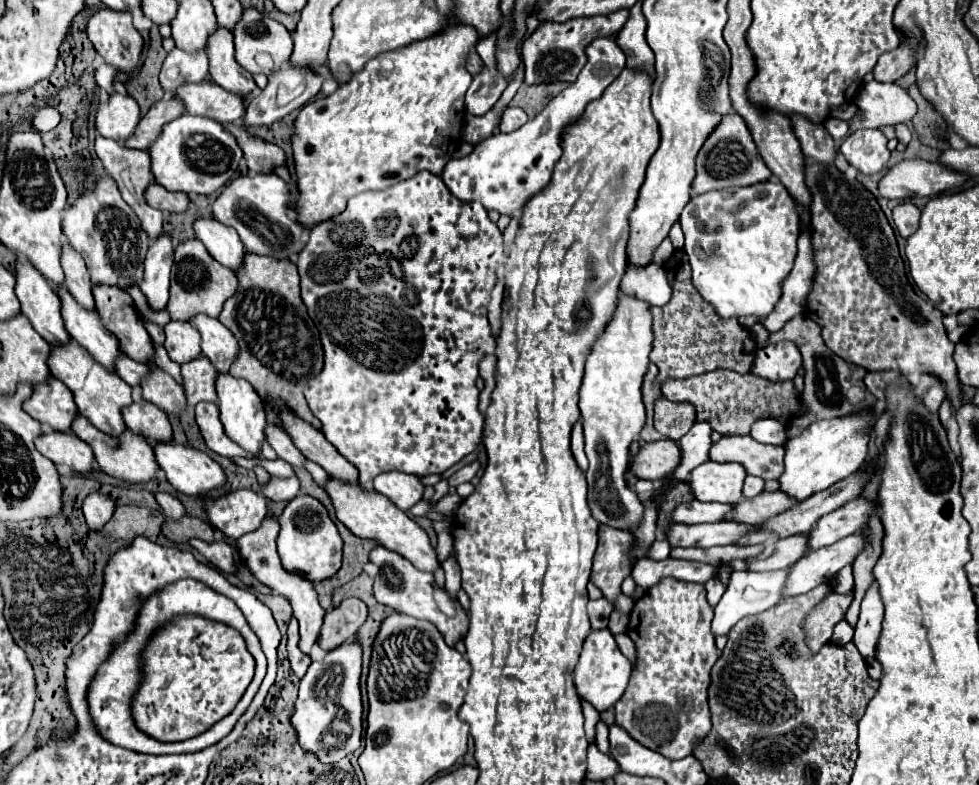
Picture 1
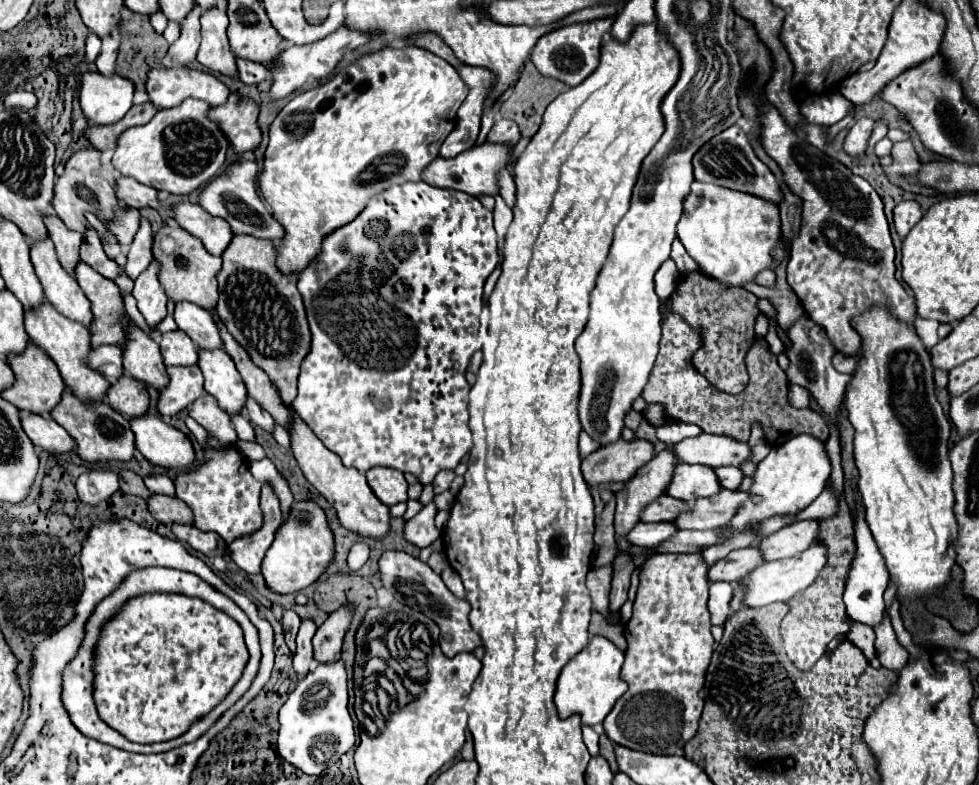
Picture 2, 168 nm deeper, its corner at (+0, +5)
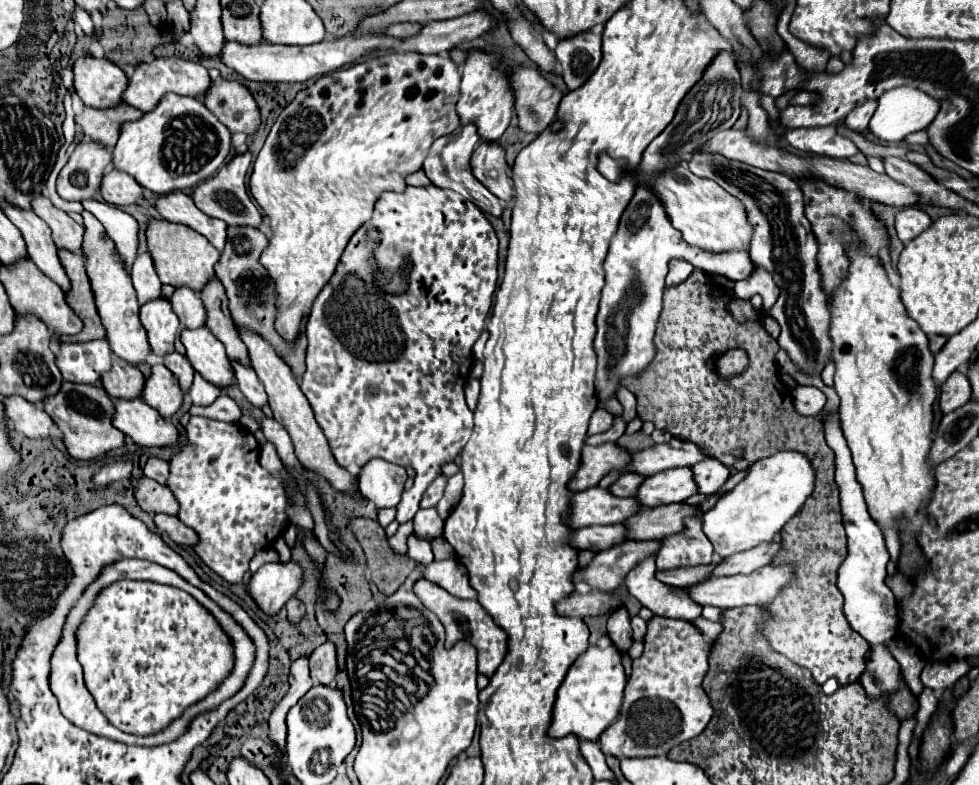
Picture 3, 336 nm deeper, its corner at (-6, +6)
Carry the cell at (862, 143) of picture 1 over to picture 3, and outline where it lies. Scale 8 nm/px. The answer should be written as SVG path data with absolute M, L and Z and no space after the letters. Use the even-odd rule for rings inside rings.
M867 101L867 103L859 105L855 111L851 111L851 113L845 117L847 127L853 129L853 131L869 133L869 121L871 121L875 109L877 109L877 101Z

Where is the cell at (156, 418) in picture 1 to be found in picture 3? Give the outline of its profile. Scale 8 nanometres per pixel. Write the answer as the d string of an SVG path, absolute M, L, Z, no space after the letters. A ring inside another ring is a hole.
M119 357L113 359L111 371L107 371L107 375L101 375L101 381L103 389L113 401L139 399L145 387L145 377L141 375L141 371L135 365L123 363Z

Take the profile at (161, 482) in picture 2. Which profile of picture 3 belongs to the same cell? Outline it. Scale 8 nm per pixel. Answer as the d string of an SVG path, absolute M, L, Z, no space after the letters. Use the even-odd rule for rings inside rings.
M149 457L143 473L145 473L145 477L155 479L157 483L165 485L167 477L169 477L169 463L163 461L163 459L157 459L157 457Z

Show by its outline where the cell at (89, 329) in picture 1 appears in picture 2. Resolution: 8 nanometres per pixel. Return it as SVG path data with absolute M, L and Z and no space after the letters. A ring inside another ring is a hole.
M49 238L35 240L29 246L31 262L35 274L43 286L45 298L67 318L81 322L83 326L91 324L91 306L89 300L83 296L79 284L73 276L65 276L61 264L57 264L57 254L53 242Z

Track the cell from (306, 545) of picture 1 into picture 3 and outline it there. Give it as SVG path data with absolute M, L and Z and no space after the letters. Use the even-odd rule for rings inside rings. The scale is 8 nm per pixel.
M297 561L267 563L249 581L247 591L257 605L267 613L275 615L301 587L303 567Z

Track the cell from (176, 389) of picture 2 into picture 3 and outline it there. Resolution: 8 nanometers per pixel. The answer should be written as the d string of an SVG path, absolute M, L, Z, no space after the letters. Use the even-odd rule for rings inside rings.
M155 365L151 377L145 383L141 399L151 405L161 417L169 419L179 411L185 391L181 389L175 375L165 365Z

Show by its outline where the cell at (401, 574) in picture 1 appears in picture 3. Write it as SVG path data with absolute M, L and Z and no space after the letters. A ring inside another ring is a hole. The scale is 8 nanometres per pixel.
M417 579L413 583L413 591L415 595L419 597L419 601L429 609L433 611L439 621L443 623L445 631L447 631L447 641L445 641L445 647L453 647L457 641L467 641L471 643L477 653L479 653L479 673L491 677L495 673L495 667L499 667L499 663L503 661L503 655L505 655L505 647L507 647L507 637L505 637L505 631L501 631L501 627L497 627L493 623L493 619L483 611L483 607L479 607L477 601L473 599L457 599L453 595L449 595L443 587L439 587L437 583L431 583L429 579Z

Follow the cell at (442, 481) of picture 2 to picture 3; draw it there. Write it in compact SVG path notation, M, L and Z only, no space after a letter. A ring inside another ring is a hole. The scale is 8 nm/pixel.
M439 475L439 479L435 479L435 483L431 483L431 487L425 491L423 499L421 499L421 507L435 507L439 503L439 499L443 497L443 491L447 487L447 475Z

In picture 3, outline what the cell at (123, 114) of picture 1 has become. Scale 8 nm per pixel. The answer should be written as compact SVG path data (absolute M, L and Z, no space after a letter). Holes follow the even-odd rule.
M91 55L81 57L73 65L75 91L79 99L95 109L111 109L121 103L129 79L109 59L95 59Z

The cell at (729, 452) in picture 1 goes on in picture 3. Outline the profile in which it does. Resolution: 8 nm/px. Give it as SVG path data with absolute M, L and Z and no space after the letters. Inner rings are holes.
M673 437L663 445L653 445L645 451L633 455L631 471L641 475L655 475L673 467L693 467L699 461L709 459L709 455L695 443Z

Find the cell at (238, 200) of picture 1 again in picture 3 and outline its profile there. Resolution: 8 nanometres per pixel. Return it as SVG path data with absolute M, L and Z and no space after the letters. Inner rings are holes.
M243 153L243 155L237 155L233 157L227 165L223 165L211 179L203 181L195 193L193 193L193 199L195 203L201 207L203 213L207 213L209 217L217 217L217 219L223 219L227 225L231 227L243 227L243 225L249 225L249 227L261 227L263 223L263 213L257 209L257 205L251 201L249 193L247 193L247 187L245 187L245 177L247 177L247 169L251 165L251 153Z

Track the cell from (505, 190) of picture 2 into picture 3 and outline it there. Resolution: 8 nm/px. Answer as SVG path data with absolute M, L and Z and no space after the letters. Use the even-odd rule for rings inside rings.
M481 141L471 157L473 175L499 199L513 199L513 181L507 175L511 169L505 159L505 149L499 143Z

